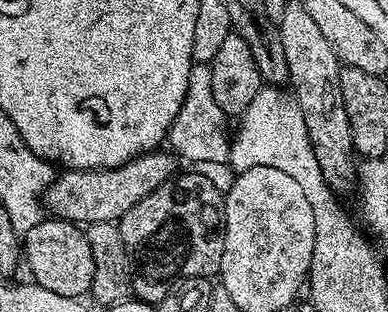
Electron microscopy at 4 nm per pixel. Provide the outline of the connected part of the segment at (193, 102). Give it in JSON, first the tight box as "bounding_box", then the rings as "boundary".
{"bounding_box":[169,64,232,163],"boundary":[[[192,64],[187,97],[183,101],[181,111],[177,111],[177,119],[173,119],[173,127],[169,134],[169,145],[172,145],[170,148],[180,158],[183,156],[188,163],[199,160],[228,163],[231,159],[232,134],[229,129],[227,133],[227,124],[227,113],[221,111],[221,107],[217,107],[217,99],[213,99],[213,75],[210,64]]]}

